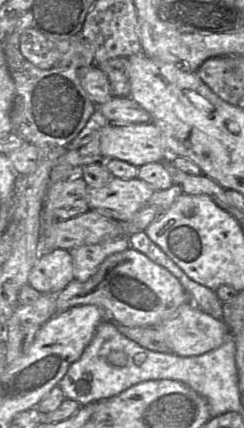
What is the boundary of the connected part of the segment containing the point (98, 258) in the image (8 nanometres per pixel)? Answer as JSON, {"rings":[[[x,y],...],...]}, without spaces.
{"rings":[[[122,236],[95,245],[84,245],[73,249],[74,279],[86,281],[98,270],[102,262],[109,256],[127,250],[130,247],[128,237]]]}

